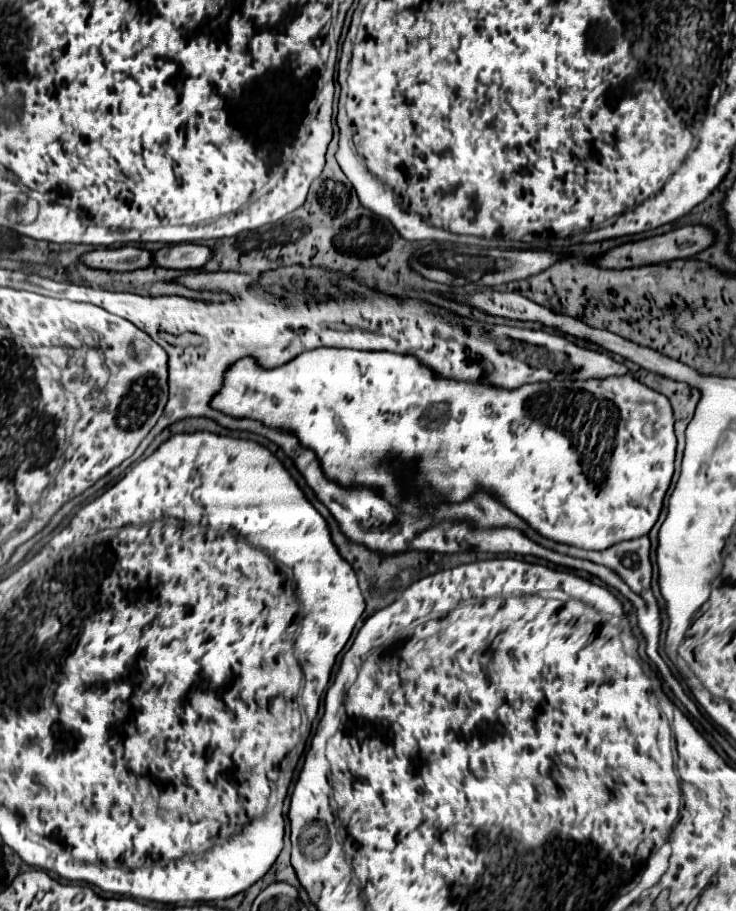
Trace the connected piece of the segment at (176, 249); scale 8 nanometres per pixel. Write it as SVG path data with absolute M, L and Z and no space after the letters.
M178 244L178 246L164 246L154 252L156 266L174 268L174 270L196 270L210 262L214 250L204 244Z

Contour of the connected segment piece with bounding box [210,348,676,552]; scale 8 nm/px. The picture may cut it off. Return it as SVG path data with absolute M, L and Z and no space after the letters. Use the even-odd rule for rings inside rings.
M314 348L306 350L294 360L282 364L280 368L264 368L256 362L256 358L246 356L230 364L224 372L222 388L210 400L212 410L220 410L232 418L252 418L262 422L268 428L284 430L300 438L300 444L316 454L322 464L326 478L342 484L344 488L366 486L382 494L382 498L400 508L400 504L408 496L418 496L424 506L440 506L440 504L460 504L472 498L478 492L488 492L490 496L498 498L510 512L520 516L548 540L576 546L582 550L606 550L622 540L634 540L646 536L654 522L660 516L664 494L674 476L674 454L676 454L676 434L674 434L674 414L672 406L666 396L652 390L650 386L642 384L640 380L632 378L630 374L624 376L610 376L610 378L588 378L588 380L548 380L536 384L524 384L518 388L502 388L494 384L486 384L482 380L454 380L436 376L432 368L420 362L412 354L396 354L396 352L366 352L366 350L350 350L350 348Z

